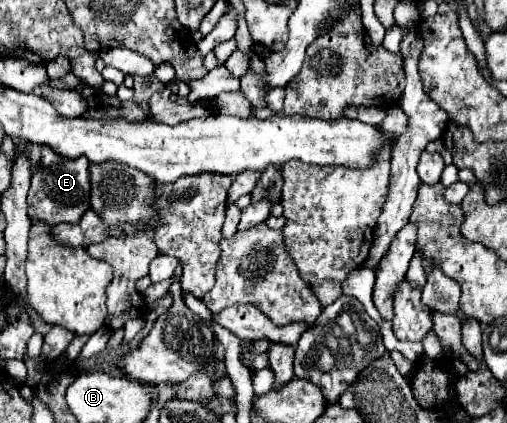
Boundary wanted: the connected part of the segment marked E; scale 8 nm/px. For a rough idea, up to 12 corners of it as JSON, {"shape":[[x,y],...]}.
{"shape":[[42,147],[28,215],[78,223],[90,207],[88,159]]}

